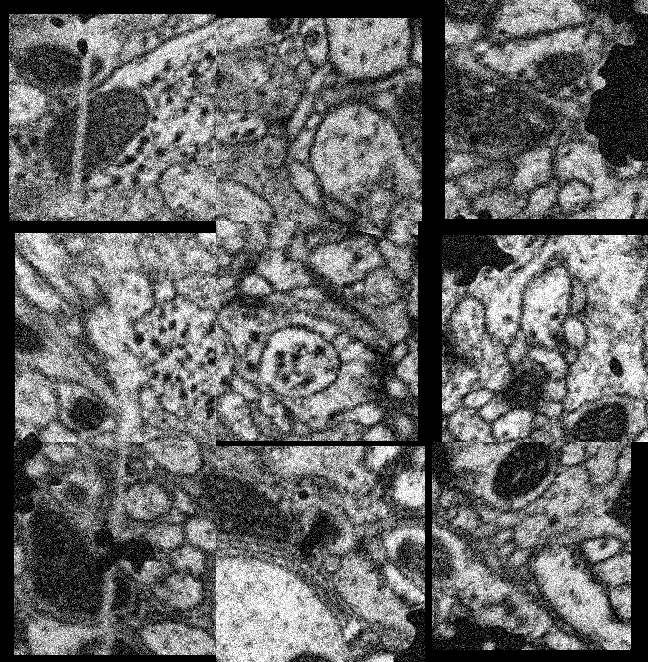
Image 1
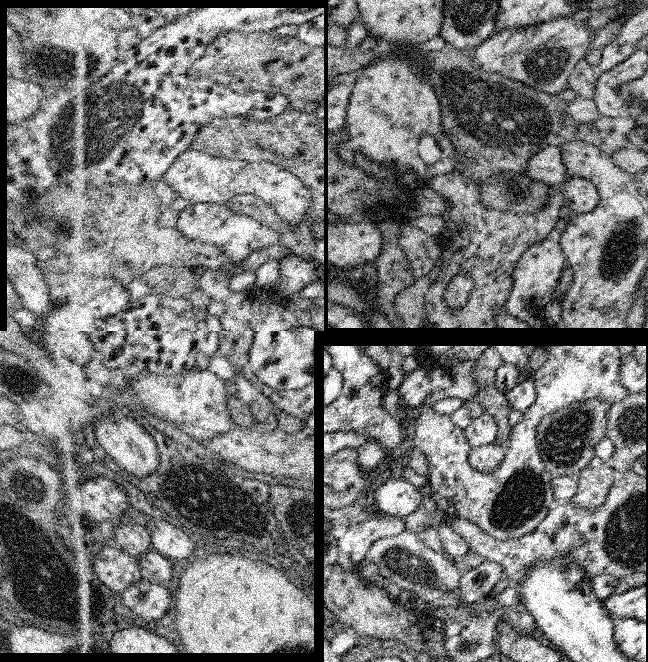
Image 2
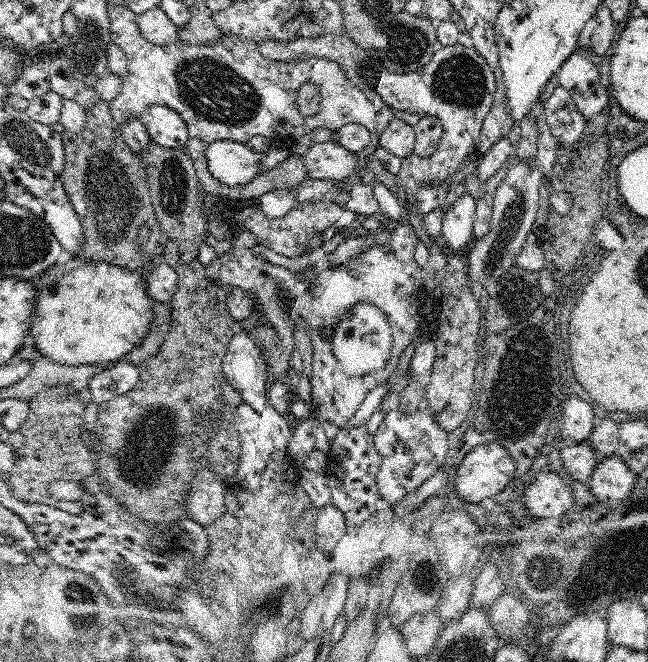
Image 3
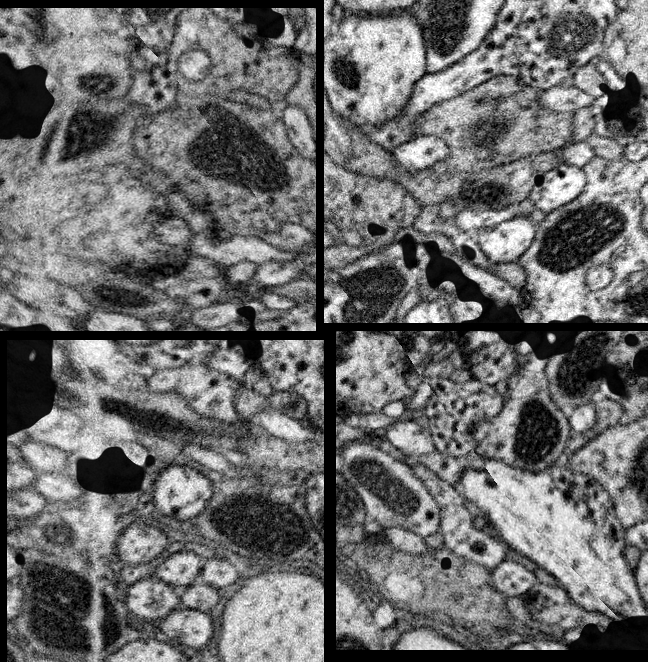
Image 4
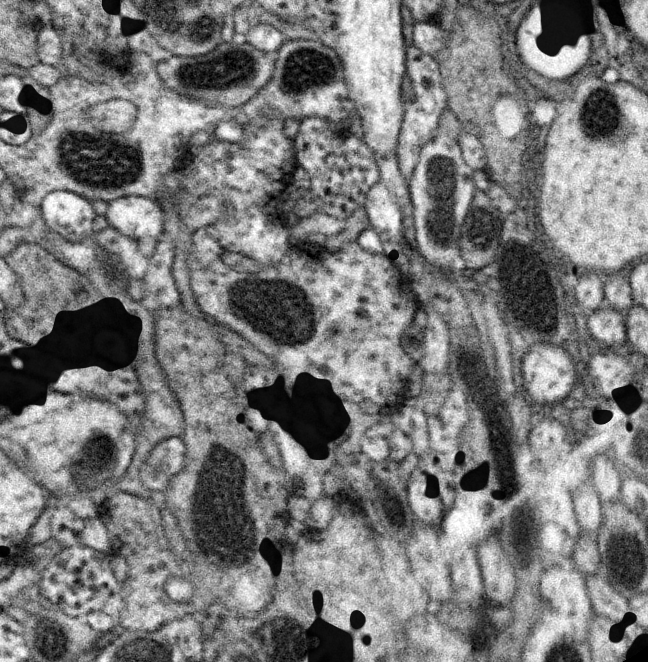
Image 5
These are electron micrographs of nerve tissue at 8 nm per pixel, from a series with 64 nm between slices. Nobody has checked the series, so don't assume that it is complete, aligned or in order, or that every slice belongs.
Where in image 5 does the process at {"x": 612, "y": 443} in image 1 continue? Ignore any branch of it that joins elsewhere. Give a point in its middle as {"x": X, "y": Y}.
{"x": 244, "y": 16}

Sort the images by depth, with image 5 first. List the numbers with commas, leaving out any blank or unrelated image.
5, 4, 3, 2, 1

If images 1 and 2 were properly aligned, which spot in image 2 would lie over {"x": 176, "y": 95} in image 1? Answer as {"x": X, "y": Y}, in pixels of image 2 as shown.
{"x": 171, "y": 86}

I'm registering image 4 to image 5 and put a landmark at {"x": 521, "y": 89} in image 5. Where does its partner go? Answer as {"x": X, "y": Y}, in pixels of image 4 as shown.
{"x": 417, "y": 615}

